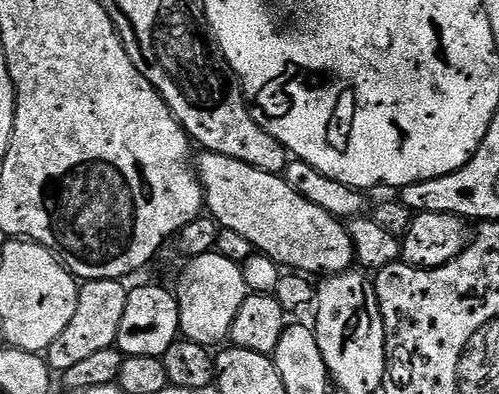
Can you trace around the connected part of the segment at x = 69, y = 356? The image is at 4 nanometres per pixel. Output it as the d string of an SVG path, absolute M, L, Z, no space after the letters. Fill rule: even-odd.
M91 279L78 288L76 313L68 321L68 329L56 337L56 341L45 352L44 358L50 365L51 372L61 373L74 368L80 361L100 353L100 349L115 346L120 333L120 321L124 321L124 305L127 288L116 279Z

